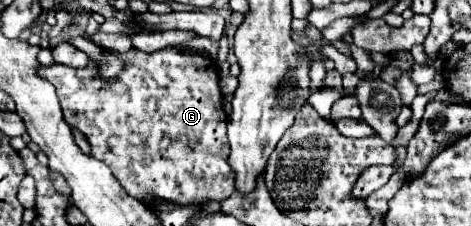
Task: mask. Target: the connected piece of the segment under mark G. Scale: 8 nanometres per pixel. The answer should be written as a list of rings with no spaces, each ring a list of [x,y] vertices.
[[[177,44],[165,46],[157,52],[141,52],[131,48],[125,54],[117,54],[127,66],[123,74],[117,74],[113,80],[99,78],[99,62],[89,58],[85,68],[69,68],[63,64],[39,66],[39,76],[47,78],[57,90],[63,118],[69,126],[79,128],[87,142],[91,144],[91,156],[105,162],[119,184],[129,196],[151,204],[155,198],[173,204],[205,204],[209,200],[225,200],[233,194],[233,170],[227,162],[227,122],[221,116],[227,116],[221,104],[219,90],[219,72],[213,58],[187,54],[179,50]]]

